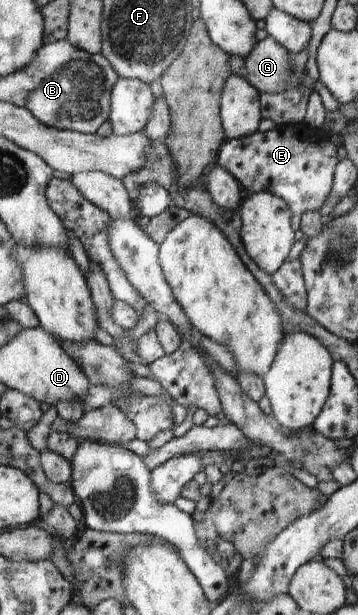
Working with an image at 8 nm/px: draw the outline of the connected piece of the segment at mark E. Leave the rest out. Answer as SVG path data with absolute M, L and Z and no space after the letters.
M280 125L275 130L228 140L221 147L219 165L224 166L250 193L269 191L290 204L293 214L321 210L328 202L335 176L337 146L329 141L315 142L307 136L306 127Z

